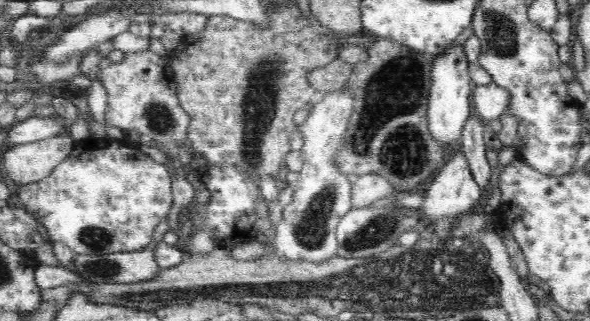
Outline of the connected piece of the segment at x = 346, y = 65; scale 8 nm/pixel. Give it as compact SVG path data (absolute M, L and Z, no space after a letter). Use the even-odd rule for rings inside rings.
M338 57L325 64L323 68L317 68L309 72L307 80L313 86L317 95L337 93L343 86L355 64L341 60Z

